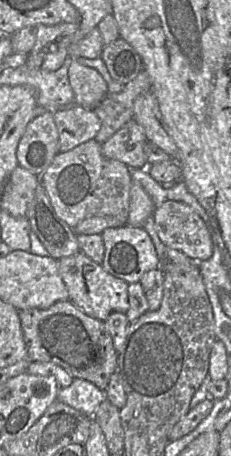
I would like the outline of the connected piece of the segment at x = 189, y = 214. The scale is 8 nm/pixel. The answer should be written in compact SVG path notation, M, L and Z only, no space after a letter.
M168 200L156 208L153 218L155 230L166 247L198 261L213 255L211 232L191 206Z

